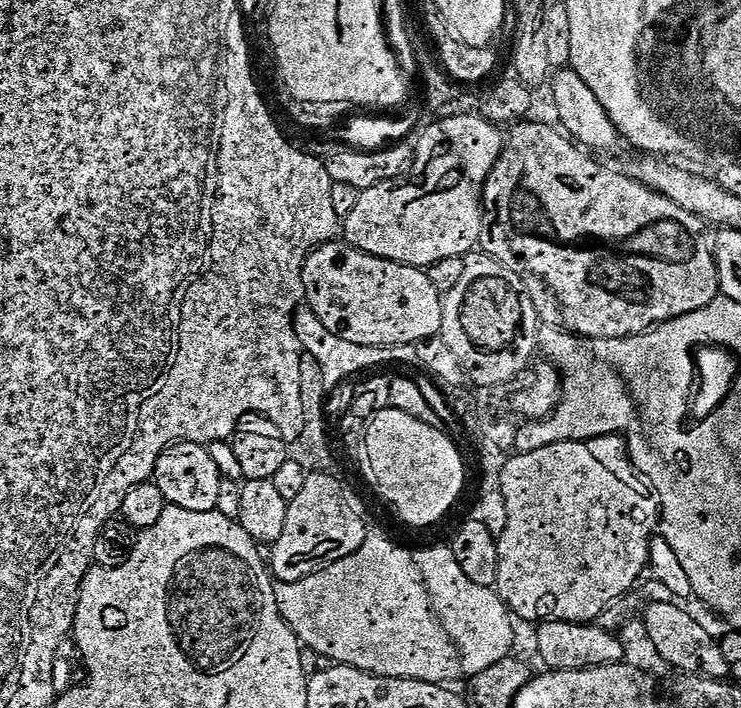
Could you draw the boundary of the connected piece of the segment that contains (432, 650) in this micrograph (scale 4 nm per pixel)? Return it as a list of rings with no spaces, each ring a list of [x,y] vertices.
[[[372,534],[350,558],[334,562],[334,566],[302,578],[302,582],[277,583],[276,601],[282,618],[305,649],[313,648],[328,659],[325,661],[349,664],[375,676],[448,686],[453,683],[451,680],[467,681],[482,674],[482,670],[504,660],[513,651],[514,617],[508,605],[493,589],[470,582],[448,546],[411,552],[384,536]]]

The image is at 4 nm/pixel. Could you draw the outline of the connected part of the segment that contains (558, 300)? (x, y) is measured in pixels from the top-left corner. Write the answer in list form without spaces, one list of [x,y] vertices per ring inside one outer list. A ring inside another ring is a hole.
[[[519,122],[511,125],[511,143],[507,145],[506,151],[501,155],[491,174],[488,182],[484,185],[484,211],[486,213],[486,231],[482,237],[482,248],[487,255],[492,256],[502,266],[514,270],[518,278],[526,286],[530,298],[536,307],[536,313],[540,315],[541,321],[545,325],[549,324],[549,329],[570,332],[574,336],[583,336],[589,340],[621,340],[631,336],[640,336],[643,332],[648,332],[656,328],[659,324],[670,322],[674,318],[682,318],[686,314],[694,314],[694,310],[702,310],[710,306],[721,295],[720,275],[716,265],[714,255],[714,236],[709,225],[703,220],[699,220],[694,214],[682,210],[670,198],[662,194],[652,192],[645,184],[639,184],[637,180],[631,180],[624,175],[623,171],[607,168],[604,164],[599,164],[595,160],[595,155],[589,154],[581,145],[573,142],[555,123],[552,124],[530,124],[531,122]],[[534,196],[536,210],[534,214],[540,214],[544,220],[534,230],[520,228],[516,224],[516,208],[520,204],[520,198],[530,198]]]

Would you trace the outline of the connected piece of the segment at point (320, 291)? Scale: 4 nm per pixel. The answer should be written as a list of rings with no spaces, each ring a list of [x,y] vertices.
[[[347,242],[321,244],[304,264],[304,295],[307,307],[338,338],[363,348],[397,348],[403,344],[419,346],[440,336],[444,301],[423,268],[411,268],[393,260],[371,256]]]

